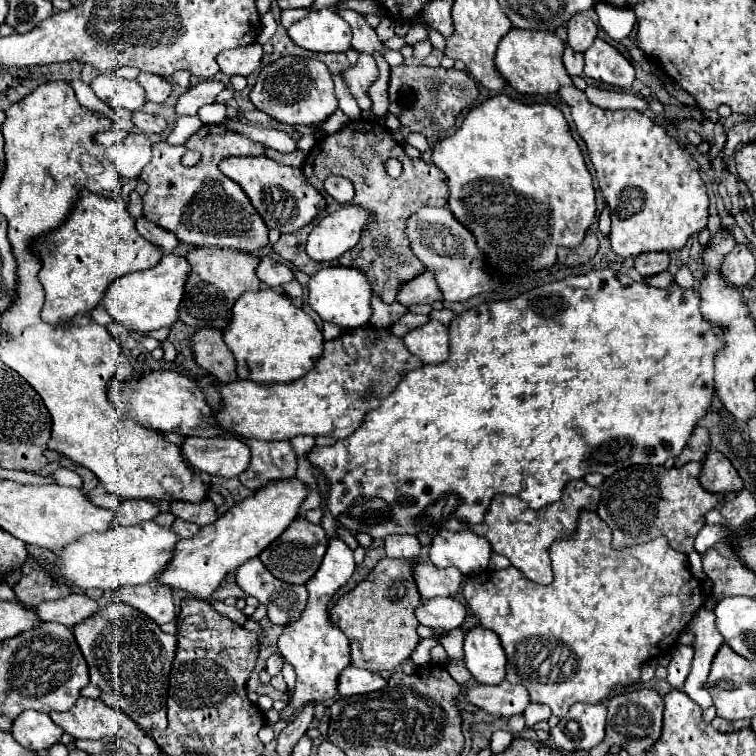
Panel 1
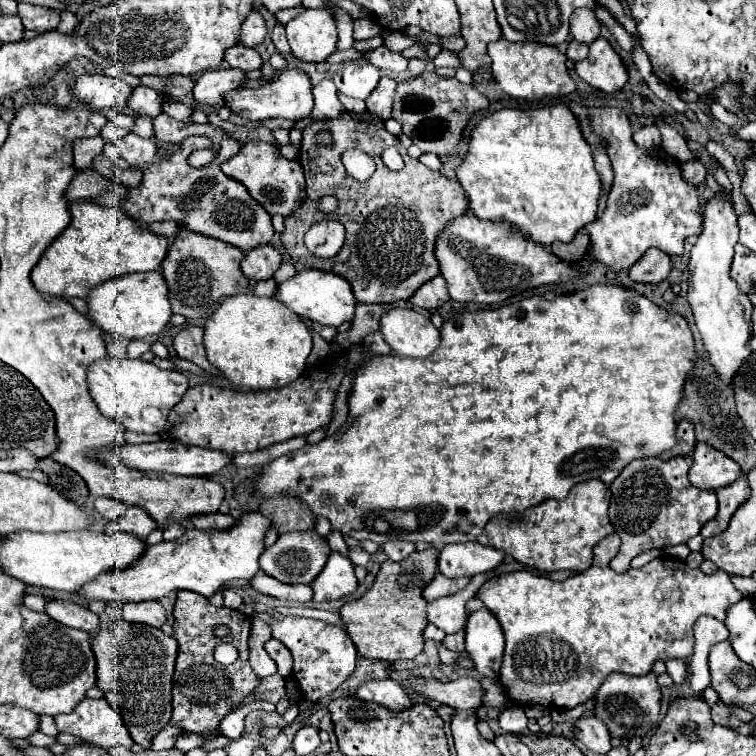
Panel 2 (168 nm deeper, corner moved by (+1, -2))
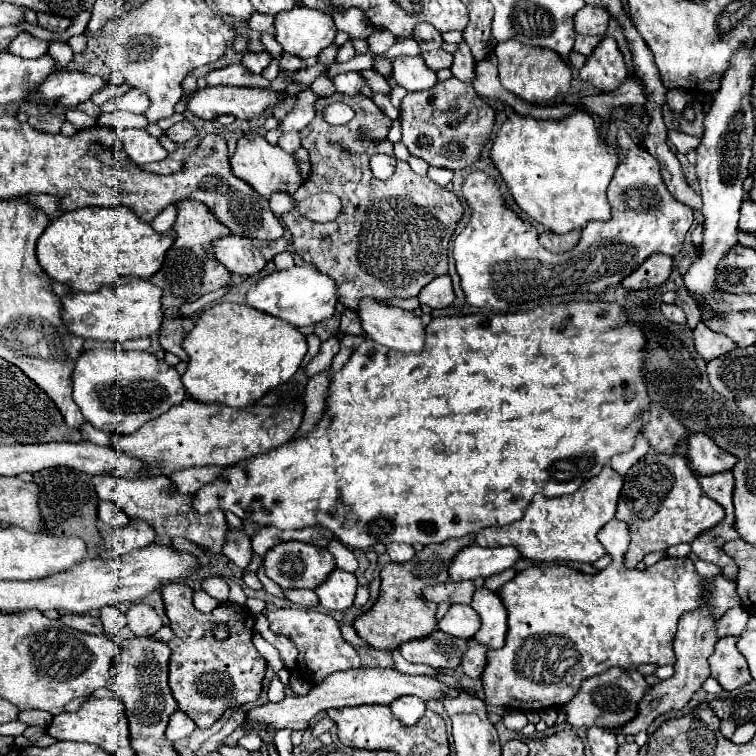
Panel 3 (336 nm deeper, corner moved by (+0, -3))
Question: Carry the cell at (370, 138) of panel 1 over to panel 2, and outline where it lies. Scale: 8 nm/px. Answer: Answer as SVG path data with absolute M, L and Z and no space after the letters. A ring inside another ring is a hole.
M343 111L341 117L311 123L303 131L299 159L303 161L307 195L303 207L299 207L295 215L289 215L285 219L285 231L281 233L281 243L293 261L299 261L303 267L329 267L329 261L317 259L307 251L303 235L317 221L317 215L313 217L313 197L335 195L341 203L337 219L345 225L349 245L355 251L347 251L347 261L333 263L333 269L337 267L337 271L333 273L341 275L351 283L353 295L359 303L391 303L397 299L407 301L423 283L439 275L439 263L435 259L435 241L451 219L469 211L467 195L459 181L451 181L443 173L427 169L419 159L411 159L407 151L399 145L399 139L385 129L385 123L369 111ZM321 129L329 129L333 133L333 145L315 145L315 133ZM391 145L399 149L405 161L405 167L397 173L389 171L381 161L381 151ZM347 149L361 149L375 159L377 171L369 181L359 183L345 173L341 155Z

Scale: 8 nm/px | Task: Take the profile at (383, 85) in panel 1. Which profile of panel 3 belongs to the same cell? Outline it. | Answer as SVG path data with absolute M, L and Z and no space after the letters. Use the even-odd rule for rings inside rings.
M374 92L372 94L372 100L374 100L374 104L390 118L390 120L396 120L398 118L398 110L392 106L392 102L390 102L390 94L382 94L382 92Z

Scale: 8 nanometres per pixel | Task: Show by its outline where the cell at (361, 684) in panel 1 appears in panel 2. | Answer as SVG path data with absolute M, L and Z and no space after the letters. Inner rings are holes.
M391 679L365 681L363 685L359 685L355 689L355 697L359 697L361 701L379 703L381 707L389 709L391 713L401 713L415 705L415 701Z

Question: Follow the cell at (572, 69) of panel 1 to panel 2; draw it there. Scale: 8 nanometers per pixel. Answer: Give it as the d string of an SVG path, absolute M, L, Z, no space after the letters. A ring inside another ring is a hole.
M571 39L571 41L569 41L569 47L567 47L567 57L573 59L573 61L581 61L583 57L587 57L587 49L589 49L587 45Z

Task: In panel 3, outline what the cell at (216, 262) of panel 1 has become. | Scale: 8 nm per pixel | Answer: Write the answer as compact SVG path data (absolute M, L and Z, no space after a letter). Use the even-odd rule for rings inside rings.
M180 202L178 204L178 220L174 226L176 240L166 252L164 266L152 276L152 282L162 288L162 306L164 308L180 308L186 302L194 302L200 296L214 292L218 288L226 288L232 284L230 270L216 260L212 240L218 240L220 236L230 236L228 228L220 224L204 204L196 202Z

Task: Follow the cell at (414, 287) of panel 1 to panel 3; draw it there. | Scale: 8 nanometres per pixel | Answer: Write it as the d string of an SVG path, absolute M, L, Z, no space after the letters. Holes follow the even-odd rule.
M438 276L436 280L432 280L432 284L428 284L424 290L420 290L418 300L422 306L430 306L430 308L450 306L454 300L450 276Z

